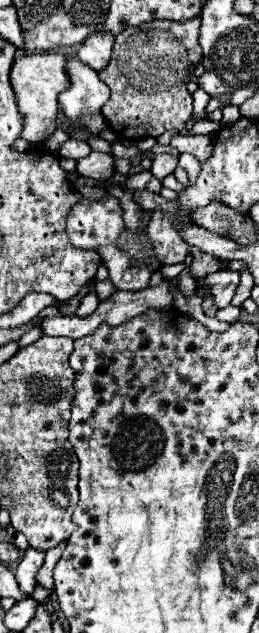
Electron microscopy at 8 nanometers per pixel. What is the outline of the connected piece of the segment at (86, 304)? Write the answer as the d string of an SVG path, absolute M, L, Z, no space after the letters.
M86 295L82 298L75 315L79 317L86 317L95 311L99 303L100 301L98 297L87 297Z

